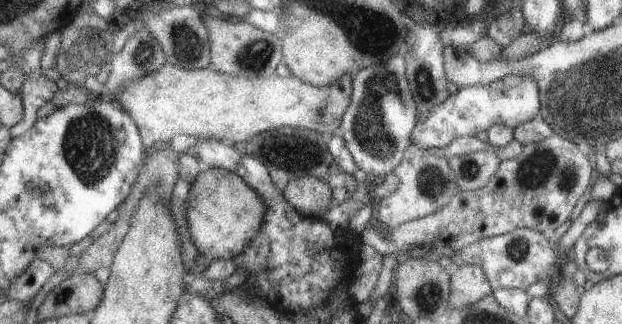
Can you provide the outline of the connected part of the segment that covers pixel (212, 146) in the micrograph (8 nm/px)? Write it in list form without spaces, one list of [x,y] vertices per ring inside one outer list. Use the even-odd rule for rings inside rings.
[[[196,138],[197,143],[190,148],[197,153],[210,168],[221,168],[234,172],[240,164],[241,152],[237,146],[228,146],[226,141],[215,138]]]

